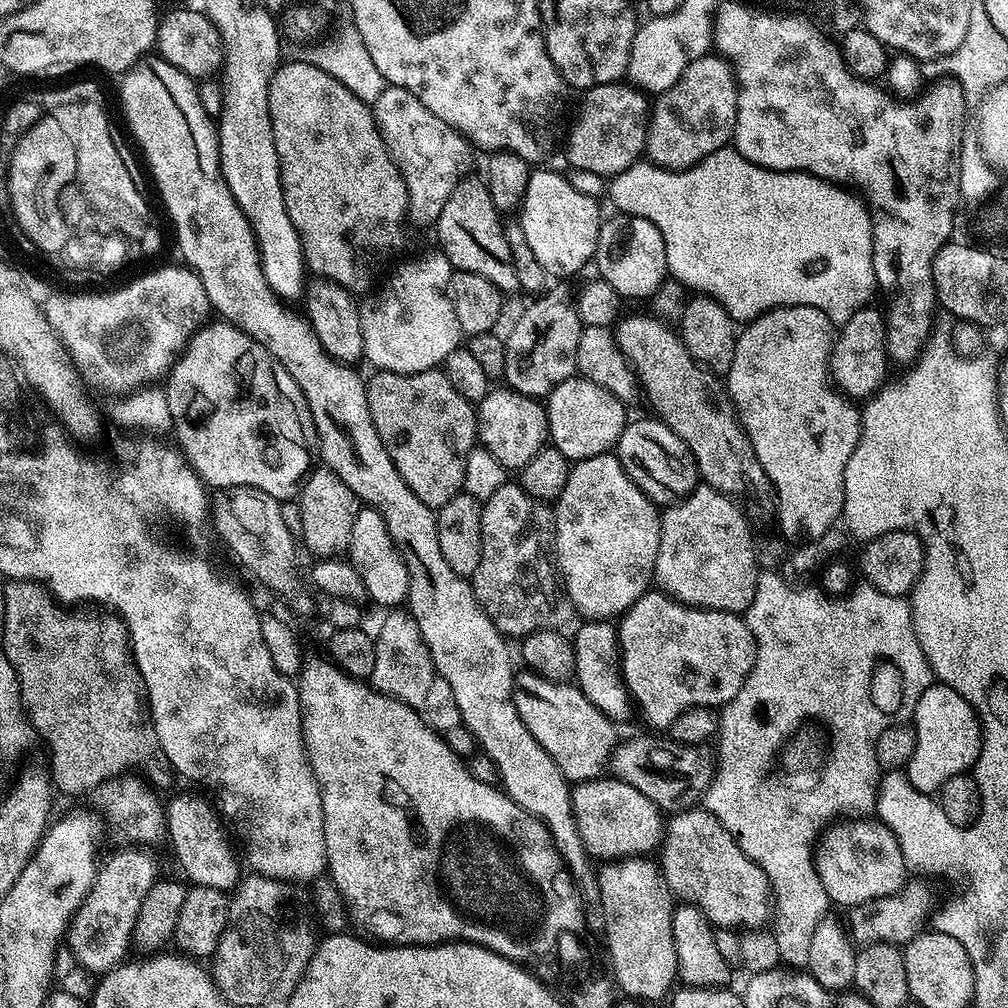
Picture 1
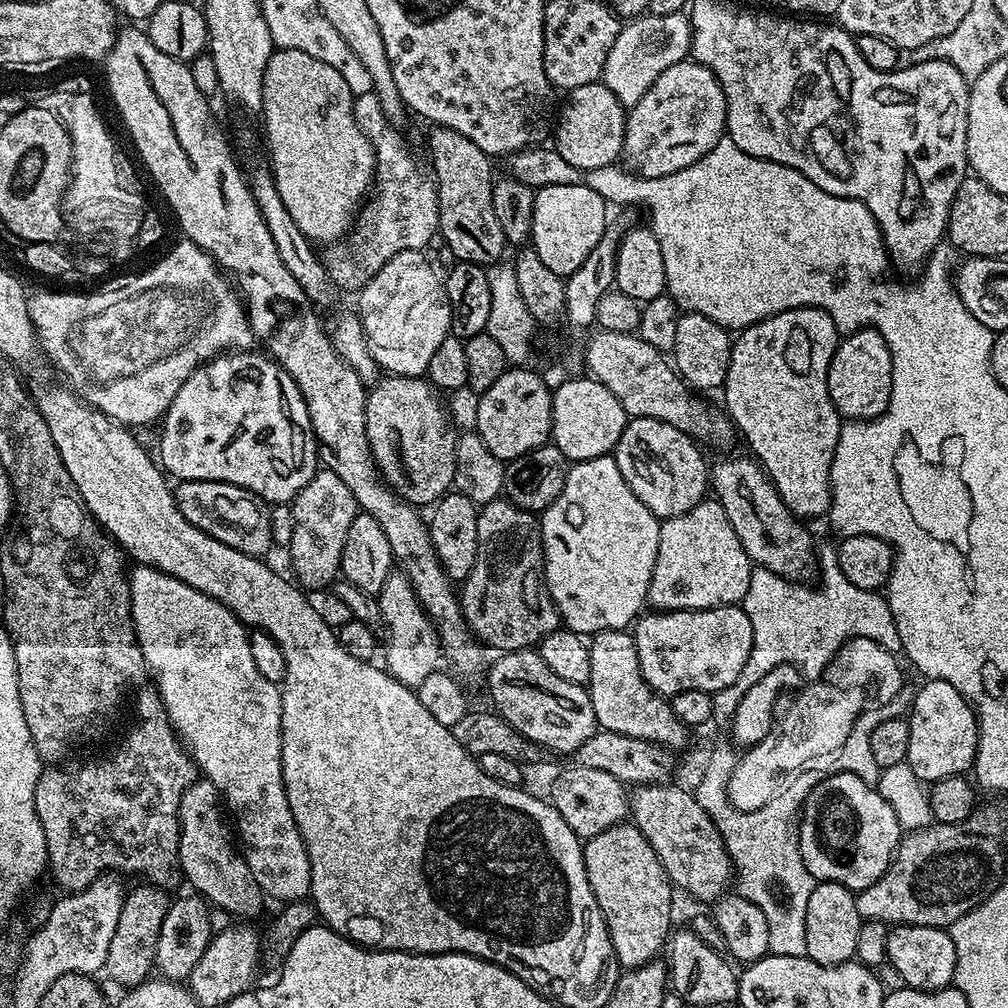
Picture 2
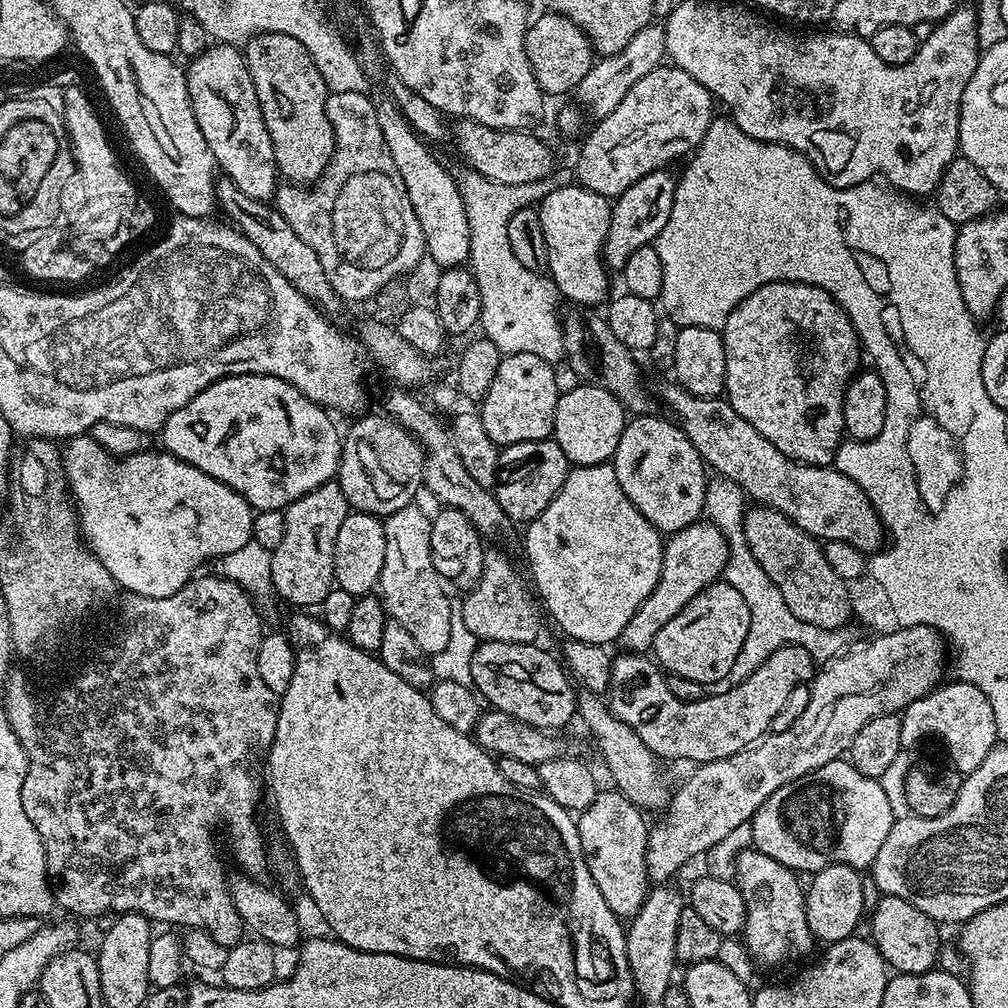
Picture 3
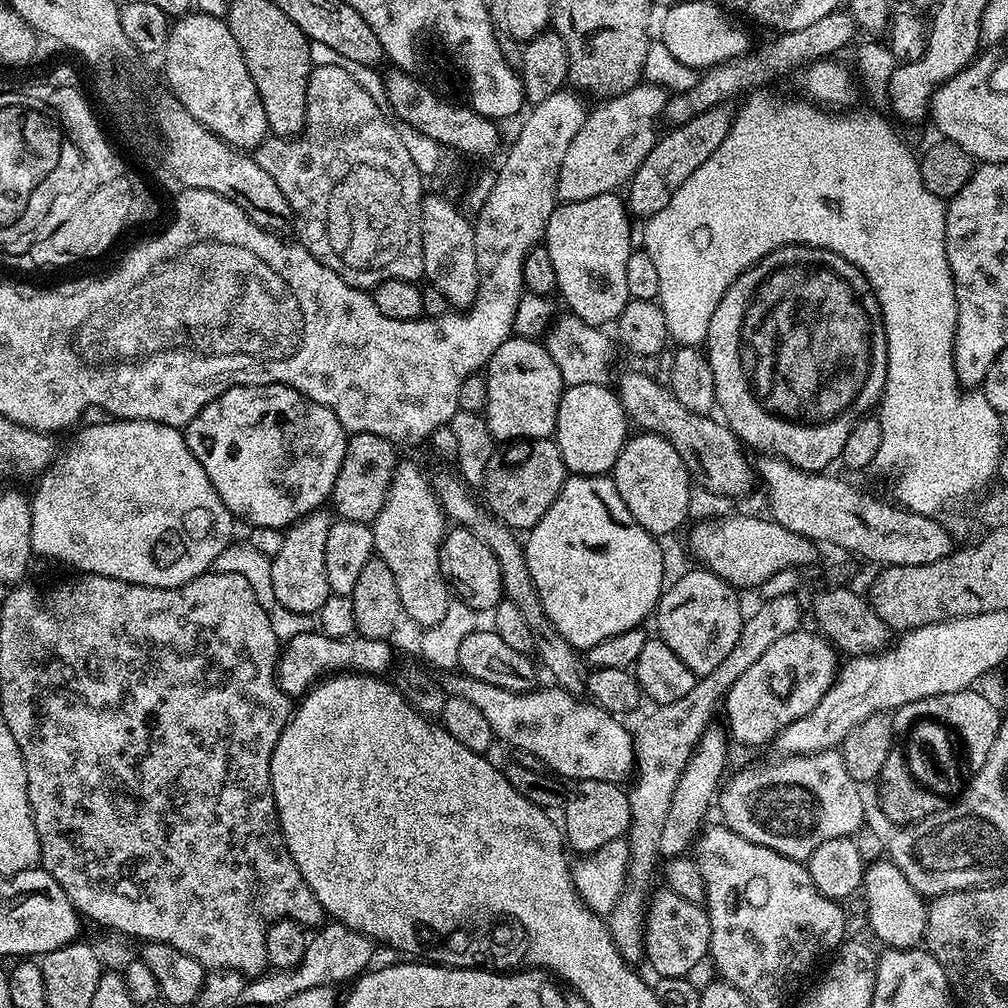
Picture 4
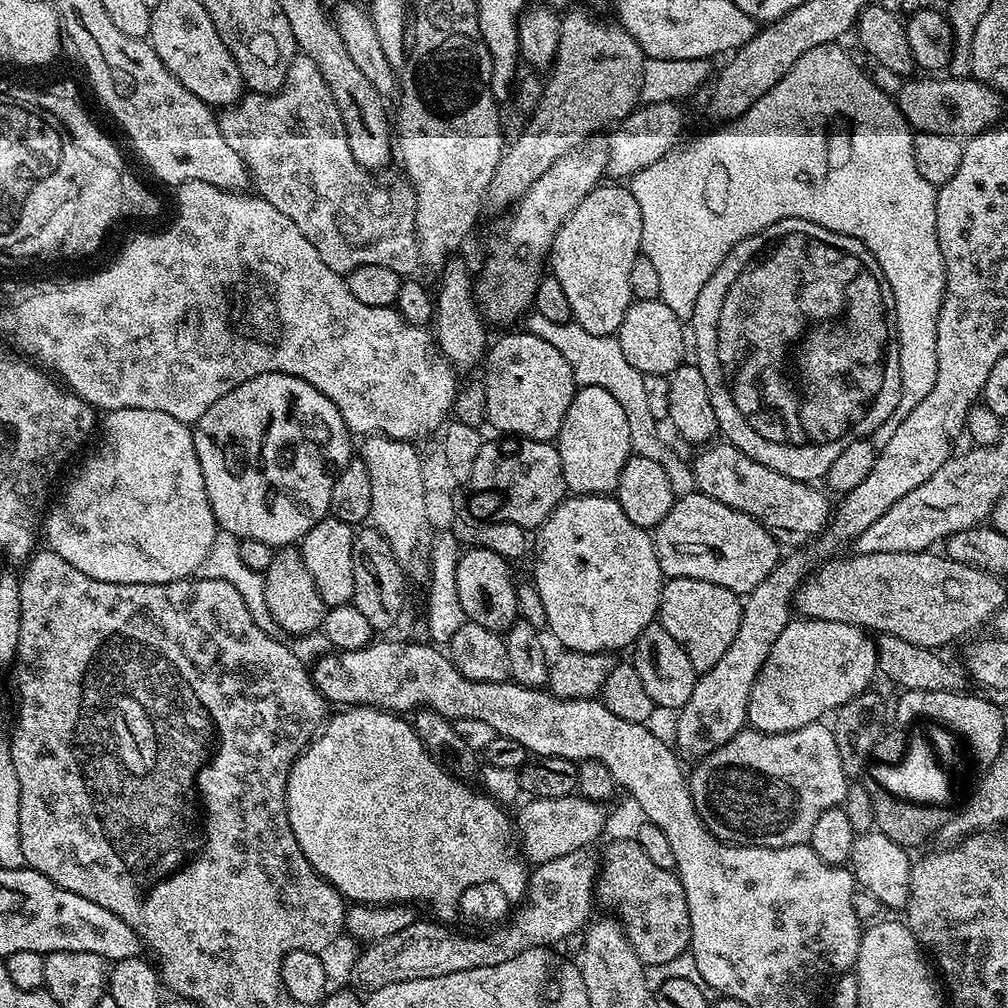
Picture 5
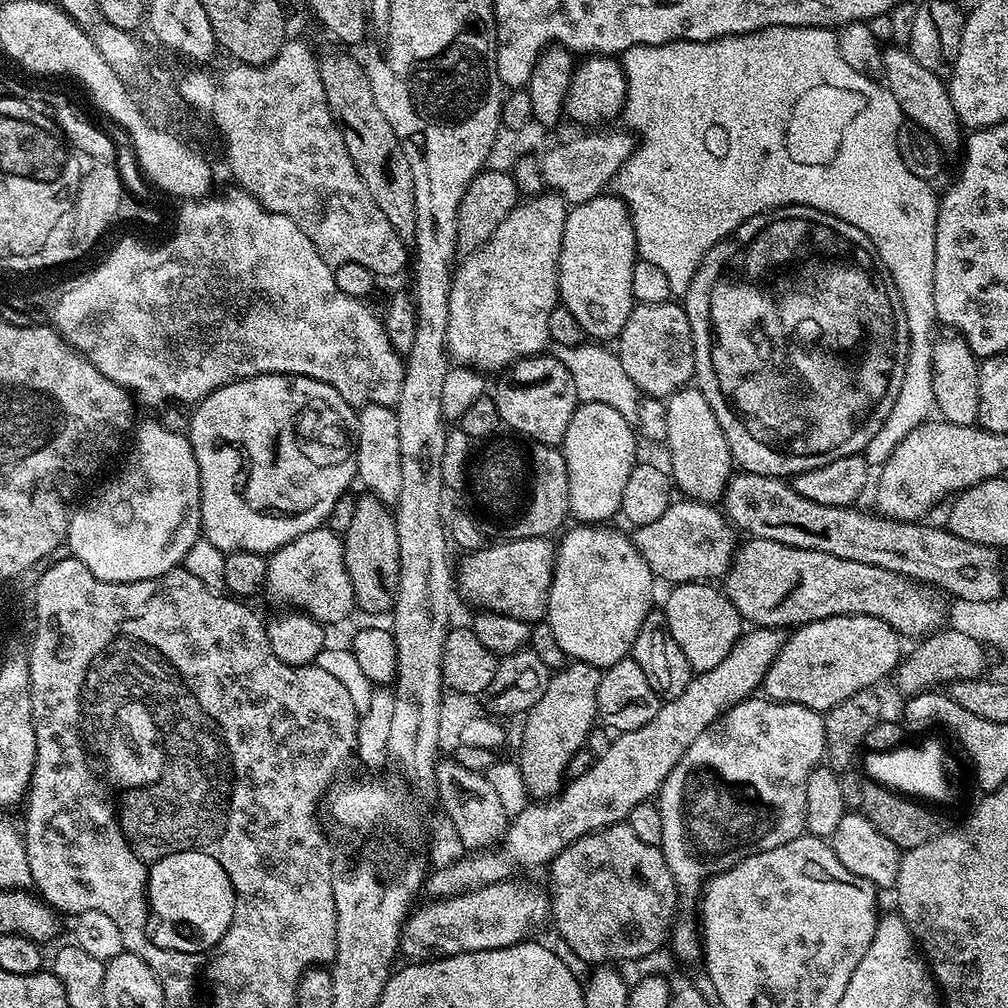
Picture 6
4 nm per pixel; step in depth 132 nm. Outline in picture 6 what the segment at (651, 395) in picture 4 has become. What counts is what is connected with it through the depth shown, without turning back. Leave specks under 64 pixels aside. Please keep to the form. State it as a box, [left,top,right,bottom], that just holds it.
[722,471,1006,602]

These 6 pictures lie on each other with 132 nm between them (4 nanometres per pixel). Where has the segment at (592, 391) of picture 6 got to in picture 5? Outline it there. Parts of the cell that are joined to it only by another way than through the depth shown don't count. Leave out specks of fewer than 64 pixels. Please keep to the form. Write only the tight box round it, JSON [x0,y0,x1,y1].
[525,312,697,498]

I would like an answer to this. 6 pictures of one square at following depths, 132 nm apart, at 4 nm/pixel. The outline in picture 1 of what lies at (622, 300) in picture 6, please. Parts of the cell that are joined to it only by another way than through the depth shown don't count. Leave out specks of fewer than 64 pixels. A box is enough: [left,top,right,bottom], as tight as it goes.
[518,171,602,277]

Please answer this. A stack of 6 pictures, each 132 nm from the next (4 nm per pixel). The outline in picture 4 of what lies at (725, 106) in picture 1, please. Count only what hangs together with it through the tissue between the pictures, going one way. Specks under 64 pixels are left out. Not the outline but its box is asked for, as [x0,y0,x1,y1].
[556,82,669,202]

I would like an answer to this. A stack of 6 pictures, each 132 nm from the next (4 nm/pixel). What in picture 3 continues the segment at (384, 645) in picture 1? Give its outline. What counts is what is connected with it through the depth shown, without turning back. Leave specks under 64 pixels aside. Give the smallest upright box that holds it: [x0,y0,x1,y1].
[378,506,452,658]

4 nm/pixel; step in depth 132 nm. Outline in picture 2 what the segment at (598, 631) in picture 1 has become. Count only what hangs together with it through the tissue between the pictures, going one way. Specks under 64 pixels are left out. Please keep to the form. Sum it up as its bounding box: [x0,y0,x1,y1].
[588,630,689,750]

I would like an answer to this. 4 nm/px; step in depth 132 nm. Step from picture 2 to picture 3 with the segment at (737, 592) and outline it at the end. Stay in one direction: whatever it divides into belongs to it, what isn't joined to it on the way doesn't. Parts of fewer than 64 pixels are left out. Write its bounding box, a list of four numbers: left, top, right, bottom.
[618,522,728,654]

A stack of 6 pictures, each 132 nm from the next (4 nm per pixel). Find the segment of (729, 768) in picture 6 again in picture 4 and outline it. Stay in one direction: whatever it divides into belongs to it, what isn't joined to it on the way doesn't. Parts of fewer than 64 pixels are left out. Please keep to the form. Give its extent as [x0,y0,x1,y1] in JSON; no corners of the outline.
[718,750,866,862]

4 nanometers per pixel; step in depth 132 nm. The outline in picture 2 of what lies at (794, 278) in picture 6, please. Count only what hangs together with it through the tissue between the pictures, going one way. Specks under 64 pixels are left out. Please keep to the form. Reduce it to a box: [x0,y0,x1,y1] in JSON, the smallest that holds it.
[722,308,842,518]

